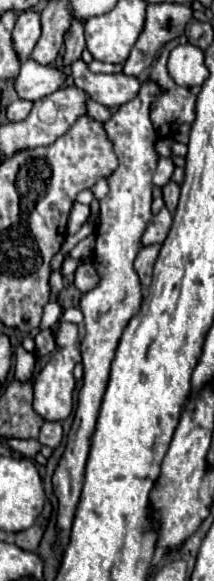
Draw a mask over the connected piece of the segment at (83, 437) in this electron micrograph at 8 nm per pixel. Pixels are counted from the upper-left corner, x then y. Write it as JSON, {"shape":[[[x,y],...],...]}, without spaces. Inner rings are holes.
{"shape":[[[145,80],[133,100],[123,104],[103,128],[107,138],[113,142],[113,150],[119,158],[117,170],[107,178],[109,194],[101,200],[99,224],[95,230],[95,250],[93,250],[93,266],[99,274],[99,284],[85,292],[79,300],[79,308],[83,312],[85,336],[81,340],[81,362],[83,362],[83,388],[79,390],[79,406],[73,414],[73,424],[67,436],[65,452],[57,462],[53,472],[53,490],[59,500],[57,510],[57,542],[55,546],[65,548],[71,534],[71,524],[75,516],[75,508],[81,496],[85,460],[89,454],[89,440],[95,430],[95,420],[99,414],[99,406],[107,388],[109,368],[113,360],[113,352],[117,348],[117,340],[125,324],[139,312],[141,308],[141,284],[137,272],[133,268],[133,260],[141,248],[141,232],[145,232],[145,224],[151,220],[151,190],[153,190],[153,172],[157,168],[159,154],[155,152],[155,128],[151,122],[151,106],[155,98],[161,94],[161,86],[155,80]]]}

